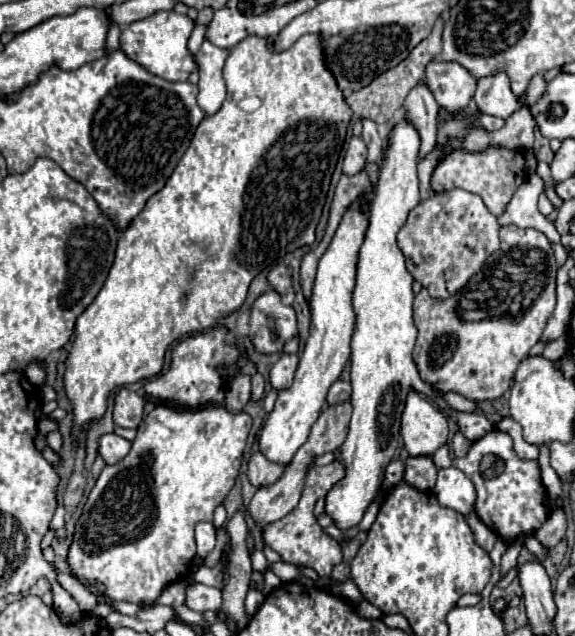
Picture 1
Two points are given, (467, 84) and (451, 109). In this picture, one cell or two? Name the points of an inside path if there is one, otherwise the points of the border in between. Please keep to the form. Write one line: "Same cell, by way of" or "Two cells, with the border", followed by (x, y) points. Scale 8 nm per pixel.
Same cell, by way of (461, 97)

